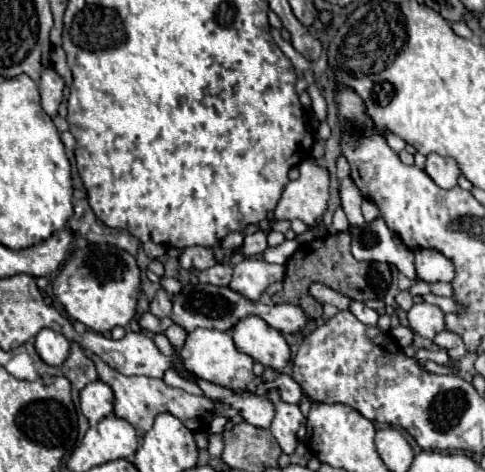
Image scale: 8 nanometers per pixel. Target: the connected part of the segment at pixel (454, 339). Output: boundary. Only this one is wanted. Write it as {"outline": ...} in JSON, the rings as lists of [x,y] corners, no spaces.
{"outline":[[[448,329],[440,331],[440,333],[434,337],[434,343],[436,343],[438,347],[444,347],[444,349],[448,351],[450,359],[454,359],[454,361],[466,355],[466,349],[464,349],[464,341],[462,341],[462,337],[460,337],[458,333],[448,331]]]}

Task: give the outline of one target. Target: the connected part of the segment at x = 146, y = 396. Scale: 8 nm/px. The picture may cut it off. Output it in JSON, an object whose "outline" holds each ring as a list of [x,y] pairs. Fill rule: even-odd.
{"outline":[[[92,355],[92,361],[94,361],[96,369],[98,369],[100,381],[110,385],[112,391],[114,391],[114,413],[120,419],[126,419],[136,429],[138,437],[144,437],[144,433],[150,429],[154,417],[160,415],[160,413],[170,413],[170,415],[178,417],[194,433],[206,431],[210,427],[212,419],[218,413],[216,403],[206,399],[206,397],[196,397],[196,395],[186,393],[184,389],[168,387],[162,379],[154,379],[154,377],[126,377],[126,375],[118,373],[116,369],[112,369],[108,363],[104,363],[98,355]]]}

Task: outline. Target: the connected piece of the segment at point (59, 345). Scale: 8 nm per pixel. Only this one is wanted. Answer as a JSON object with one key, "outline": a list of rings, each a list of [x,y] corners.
{"outline":[[[42,329],[36,335],[34,345],[36,345],[36,353],[46,365],[62,365],[62,361],[70,353],[70,341],[54,329]]]}

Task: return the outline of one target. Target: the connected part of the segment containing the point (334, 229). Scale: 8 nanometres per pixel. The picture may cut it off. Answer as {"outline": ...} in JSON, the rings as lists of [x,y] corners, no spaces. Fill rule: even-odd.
{"outline":[[[338,209],[338,211],[334,213],[334,223],[332,223],[332,227],[330,227],[330,233],[340,233],[340,231],[346,231],[348,227],[350,227],[350,225],[348,225],[348,219],[346,219],[344,211]]]}

